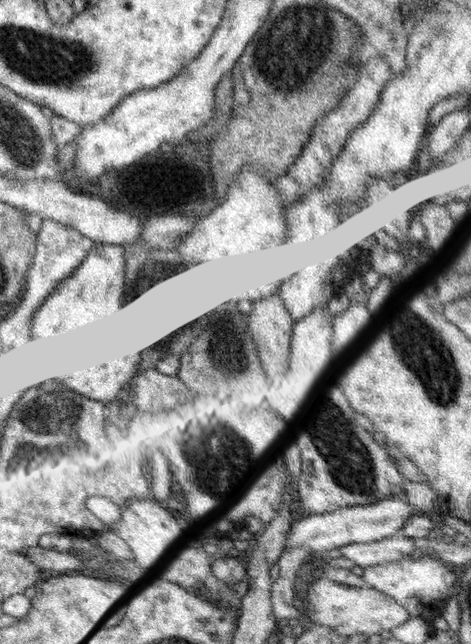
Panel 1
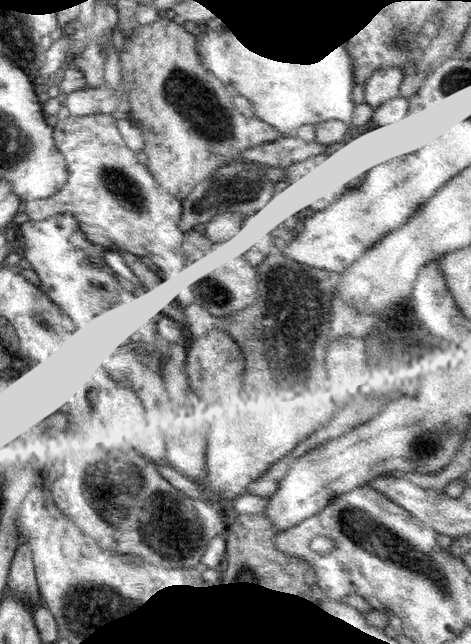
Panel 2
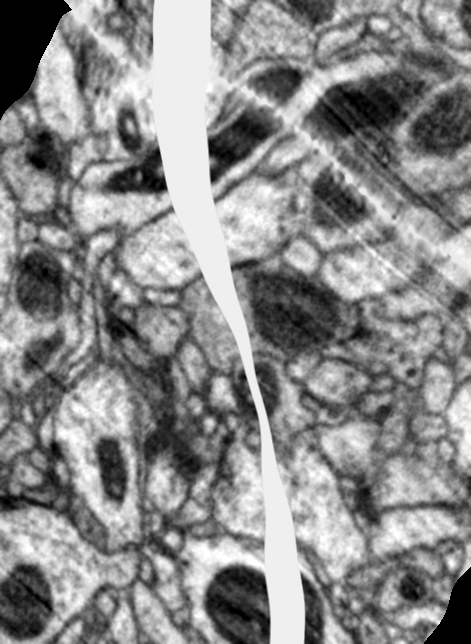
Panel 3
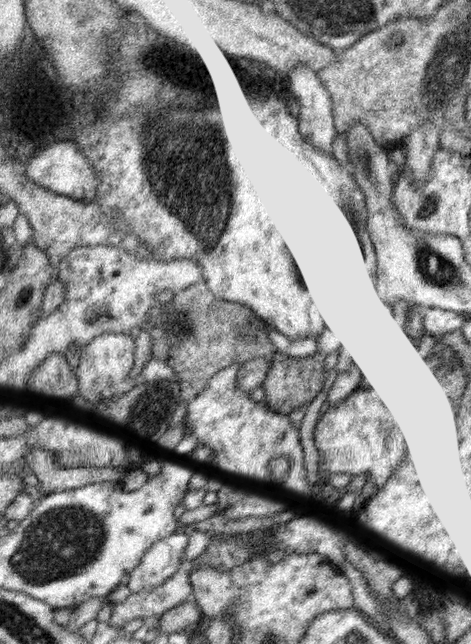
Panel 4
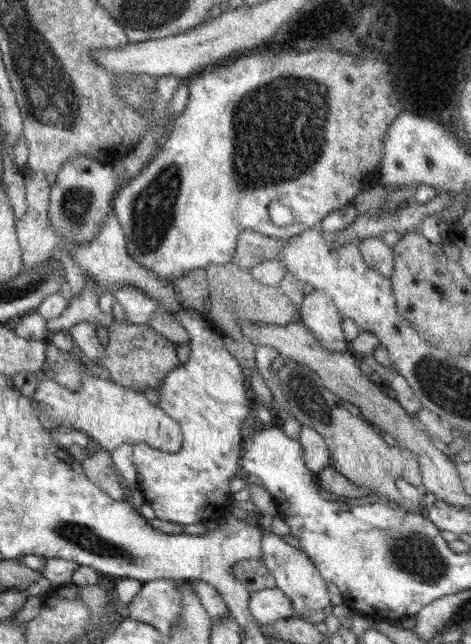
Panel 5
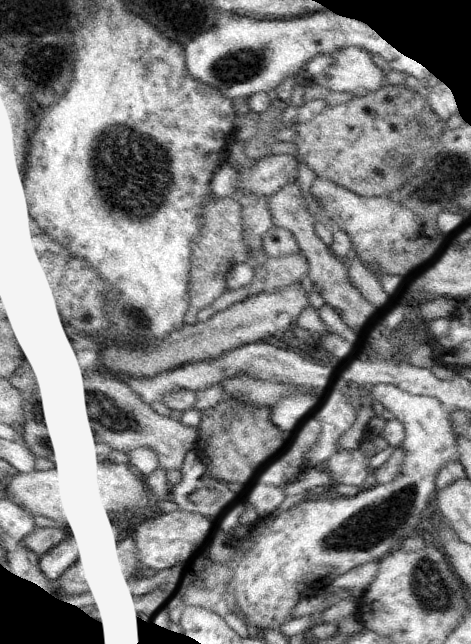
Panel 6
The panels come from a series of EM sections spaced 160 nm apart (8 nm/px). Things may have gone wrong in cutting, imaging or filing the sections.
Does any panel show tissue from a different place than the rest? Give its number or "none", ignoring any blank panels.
none

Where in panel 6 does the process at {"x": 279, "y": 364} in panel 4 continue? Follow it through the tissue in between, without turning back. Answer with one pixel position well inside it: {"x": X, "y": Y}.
{"x": 237, "y": 442}

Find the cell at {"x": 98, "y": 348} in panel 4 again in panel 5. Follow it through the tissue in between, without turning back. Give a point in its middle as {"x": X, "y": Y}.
{"x": 319, "y": 313}

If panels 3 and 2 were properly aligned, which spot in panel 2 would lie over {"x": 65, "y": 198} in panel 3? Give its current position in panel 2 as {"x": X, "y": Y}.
{"x": 254, "y": 548}

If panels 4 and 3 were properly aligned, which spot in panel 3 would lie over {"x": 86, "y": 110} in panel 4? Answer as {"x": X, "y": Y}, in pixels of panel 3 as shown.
{"x": 459, "y": 170}

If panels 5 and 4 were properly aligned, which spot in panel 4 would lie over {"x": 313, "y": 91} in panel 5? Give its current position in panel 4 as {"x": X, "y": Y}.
{"x": 142, "y": 107}

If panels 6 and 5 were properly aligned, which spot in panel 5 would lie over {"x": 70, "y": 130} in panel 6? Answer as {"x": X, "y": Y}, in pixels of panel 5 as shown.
{"x": 287, "y": 56}

